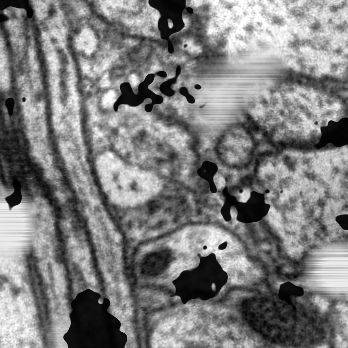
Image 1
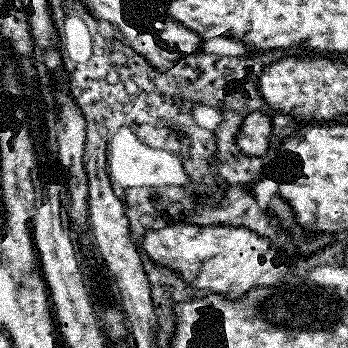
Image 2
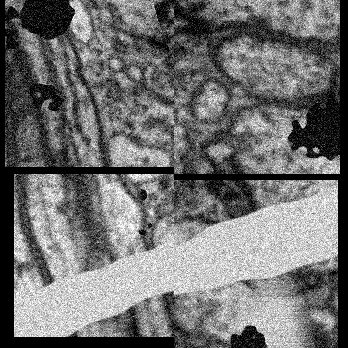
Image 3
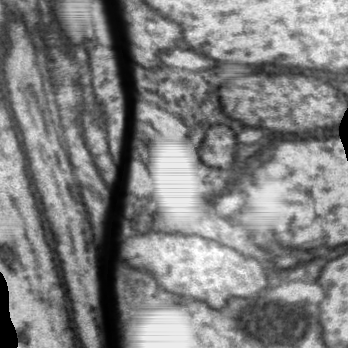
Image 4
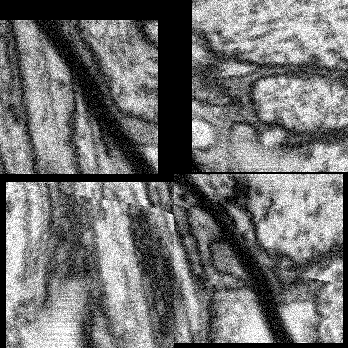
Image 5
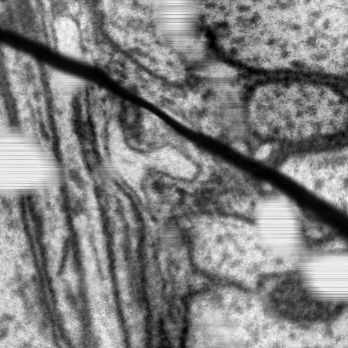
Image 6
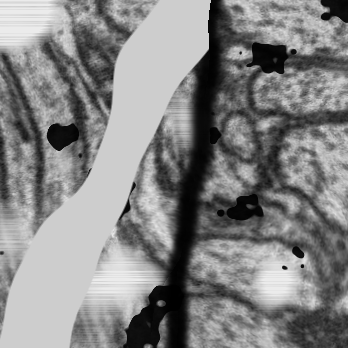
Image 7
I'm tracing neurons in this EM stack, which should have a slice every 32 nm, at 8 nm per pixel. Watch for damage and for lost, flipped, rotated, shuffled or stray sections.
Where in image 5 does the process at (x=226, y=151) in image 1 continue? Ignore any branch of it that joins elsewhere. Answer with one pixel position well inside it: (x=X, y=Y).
(x=245, y=145)

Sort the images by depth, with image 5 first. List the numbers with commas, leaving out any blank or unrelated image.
5, 7, 6, 4, 2, 3, 1

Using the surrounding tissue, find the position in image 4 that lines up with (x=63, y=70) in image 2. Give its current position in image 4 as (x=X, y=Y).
(x=88, y=56)

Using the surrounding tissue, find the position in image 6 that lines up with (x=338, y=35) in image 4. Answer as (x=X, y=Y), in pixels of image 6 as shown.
(x=344, y=42)

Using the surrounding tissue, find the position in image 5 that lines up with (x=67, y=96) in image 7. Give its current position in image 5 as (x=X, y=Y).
(x=63, y=85)

